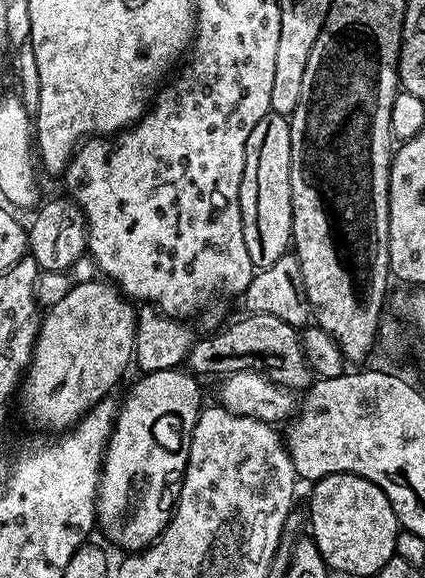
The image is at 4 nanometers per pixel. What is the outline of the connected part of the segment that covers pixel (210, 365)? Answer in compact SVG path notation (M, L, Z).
M250 313L214 337L195 340L188 351L187 370L198 377L229 375L236 371L251 370L269 381L294 393L308 390L314 382L312 370L301 349L297 328L272 314Z

